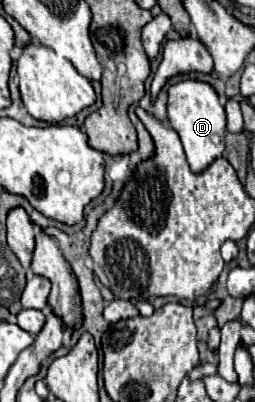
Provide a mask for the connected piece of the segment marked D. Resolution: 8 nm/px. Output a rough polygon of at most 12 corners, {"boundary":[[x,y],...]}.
{"boundary":[[183,79],[167,115],[193,171],[221,157],[225,107],[211,83]]}

